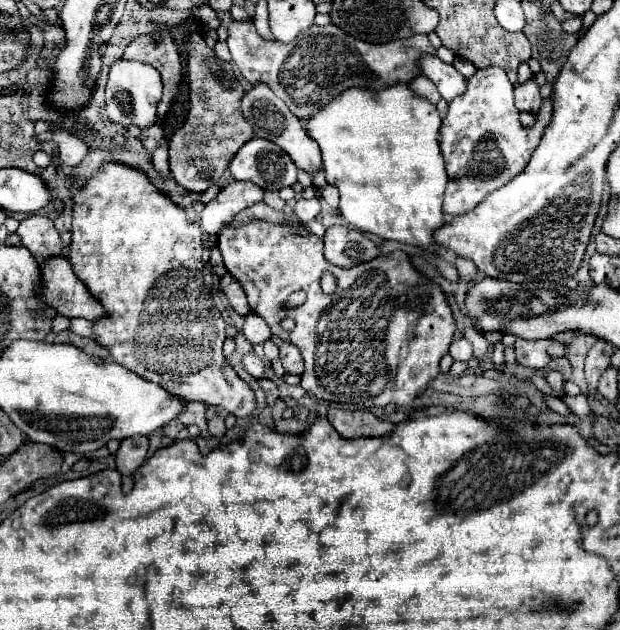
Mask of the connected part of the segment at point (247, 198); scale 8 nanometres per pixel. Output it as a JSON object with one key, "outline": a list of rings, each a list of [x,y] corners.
{"outline":[[[231,180],[225,188],[219,190],[219,194],[203,206],[201,212],[201,228],[207,234],[217,234],[221,226],[229,224],[237,212],[243,208],[261,202],[265,198],[265,190],[259,186],[253,186],[253,182],[241,182]]]}

